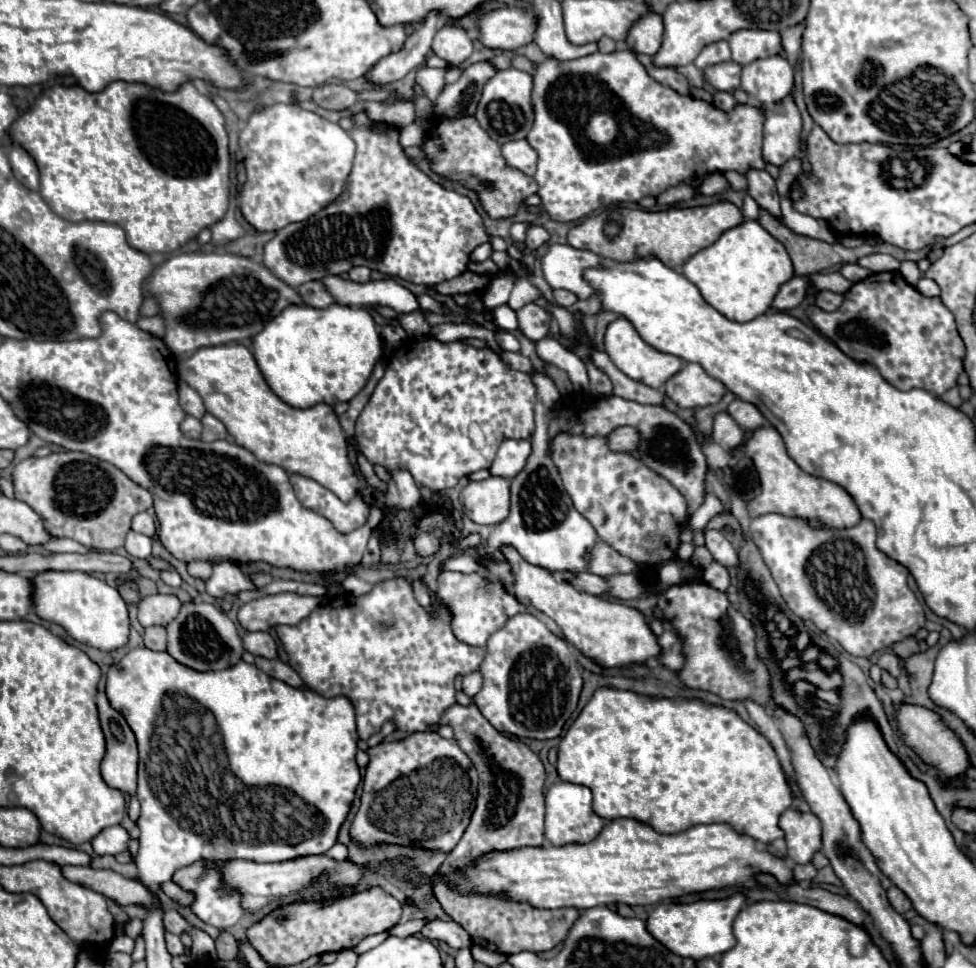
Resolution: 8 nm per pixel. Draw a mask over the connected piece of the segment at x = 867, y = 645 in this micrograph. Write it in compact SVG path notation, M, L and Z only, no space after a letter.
M769 513L751 519L749 535L759 547L789 609L801 619L813 621L827 637L839 641L849 655L871 657L877 651L889 649L893 643L913 637L925 627L923 607L907 585L909 571L875 547L875 525L871 521L861 519L861 523L851 529L825 531L811 529L803 519Z

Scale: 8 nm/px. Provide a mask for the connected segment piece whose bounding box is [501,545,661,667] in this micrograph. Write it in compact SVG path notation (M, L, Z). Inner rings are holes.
M505 545L501 547L501 553L509 563L513 575L513 583L507 585L509 595L513 595L519 601L527 601L533 609L551 617L559 625L563 639L569 641L573 647L577 647L585 657L589 657L597 665L601 667L643 665L649 659L655 659L657 651L661 651L661 647L657 647L657 635L651 631L649 623L645 621L639 609L579 591L565 579L557 581L551 571L535 567L525 559L521 559L515 547Z

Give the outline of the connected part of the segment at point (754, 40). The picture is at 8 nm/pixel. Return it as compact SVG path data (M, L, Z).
M741 29L729 37L729 47L733 61L739 65L749 65L755 59L769 55L781 55L781 35L777 31L763 29Z

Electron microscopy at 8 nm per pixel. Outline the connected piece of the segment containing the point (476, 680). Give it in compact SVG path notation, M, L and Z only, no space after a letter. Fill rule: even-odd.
M473 671L463 677L463 693L467 693L469 697L473 697L481 689L481 685L483 685L483 679L479 671Z

